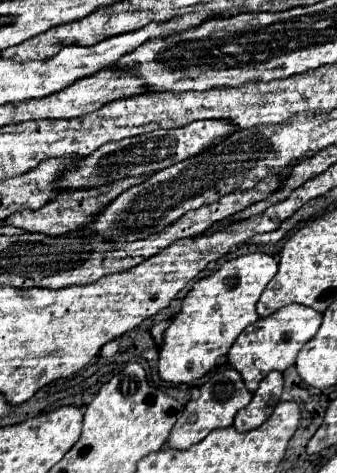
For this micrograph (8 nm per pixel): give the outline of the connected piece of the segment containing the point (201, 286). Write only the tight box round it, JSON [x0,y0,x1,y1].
[159,253,277,383]

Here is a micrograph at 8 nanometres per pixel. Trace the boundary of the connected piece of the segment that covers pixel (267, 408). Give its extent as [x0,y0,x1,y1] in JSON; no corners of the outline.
[233,371,283,431]

